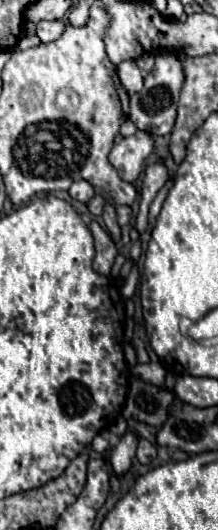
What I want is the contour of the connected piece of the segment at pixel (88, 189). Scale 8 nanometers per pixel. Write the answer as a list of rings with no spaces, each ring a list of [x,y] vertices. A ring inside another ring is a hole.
[[[77,180],[77,182],[73,182],[73,186],[69,188],[69,194],[71,194],[71,198],[75,198],[75,200],[79,200],[79,202],[89,202],[89,200],[93,198],[95,190],[93,190],[93,186],[91,186],[87,180]]]

